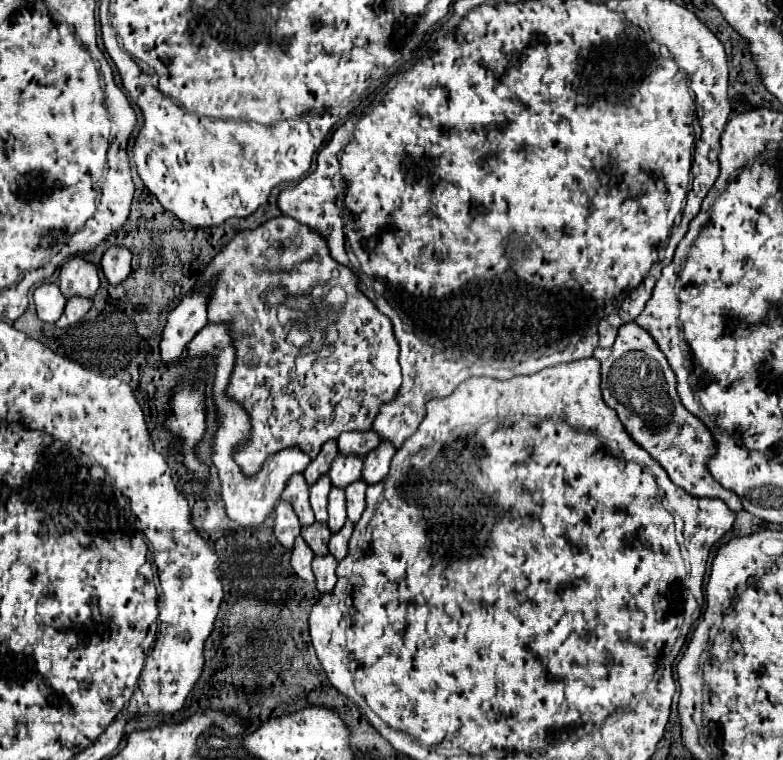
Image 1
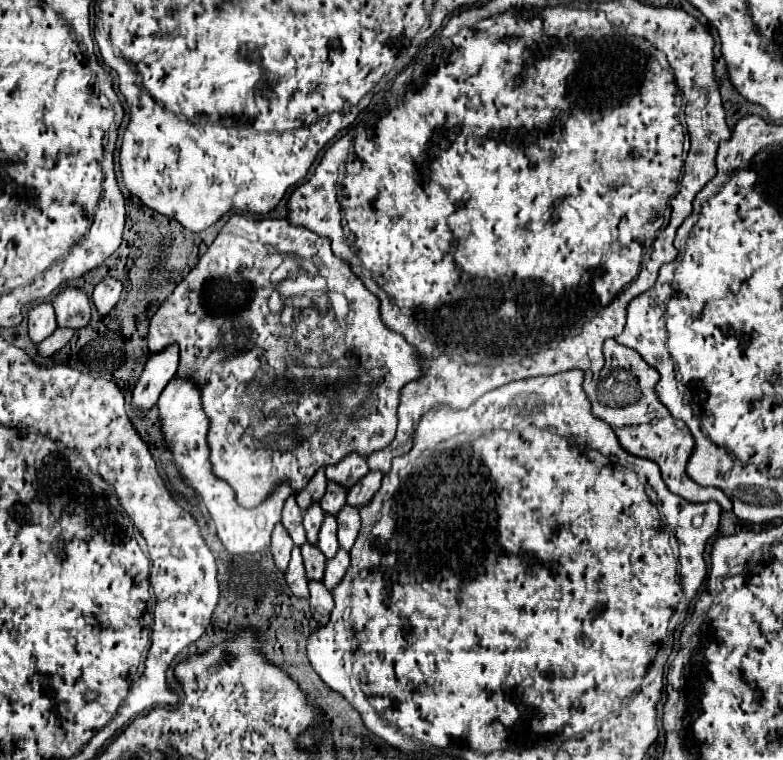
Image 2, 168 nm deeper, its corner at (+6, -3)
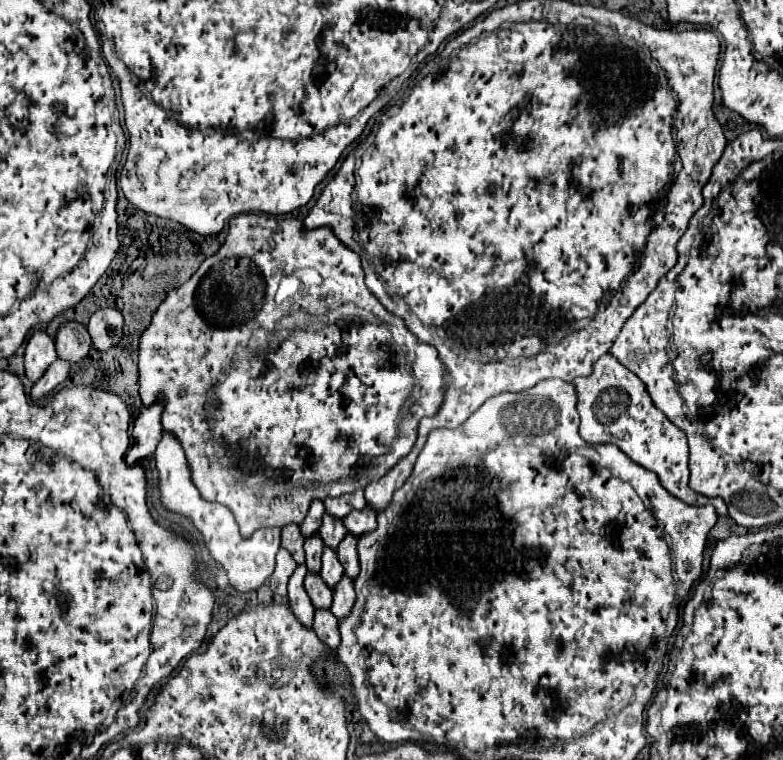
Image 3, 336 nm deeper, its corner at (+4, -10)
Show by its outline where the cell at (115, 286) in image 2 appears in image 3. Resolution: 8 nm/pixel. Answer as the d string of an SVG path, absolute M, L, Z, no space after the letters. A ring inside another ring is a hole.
M106 307L98 309L88 323L88 333L92 337L96 351L108 351L118 347L124 339L124 317L118 309Z

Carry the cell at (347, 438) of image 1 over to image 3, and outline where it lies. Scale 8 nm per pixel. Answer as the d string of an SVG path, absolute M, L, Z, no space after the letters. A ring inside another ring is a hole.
M358 489L356 493L352 495L342 495L342 497L336 497L336 499L326 499L324 501L324 507L326 507L326 513L332 515L334 519L344 519L344 515L348 515L350 511L354 509L364 509L366 507L366 501L364 501L364 491Z

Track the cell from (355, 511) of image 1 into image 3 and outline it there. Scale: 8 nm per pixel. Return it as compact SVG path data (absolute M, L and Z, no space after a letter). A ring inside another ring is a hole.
M348 533L344 537L344 541L338 545L336 553L338 553L338 559L340 559L346 575L354 581L356 575L358 575L358 571L360 571L360 567L358 567L358 551L356 551L356 537L352 537Z

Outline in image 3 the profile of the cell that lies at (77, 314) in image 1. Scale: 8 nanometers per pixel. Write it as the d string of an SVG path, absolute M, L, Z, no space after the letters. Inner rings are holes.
M62 359L52 363L48 367L48 371L44 373L44 377L32 387L32 391L30 391L32 401L44 399L50 391L54 391L58 385L62 385L68 379L68 369L70 369L70 365L66 361L62 361Z

